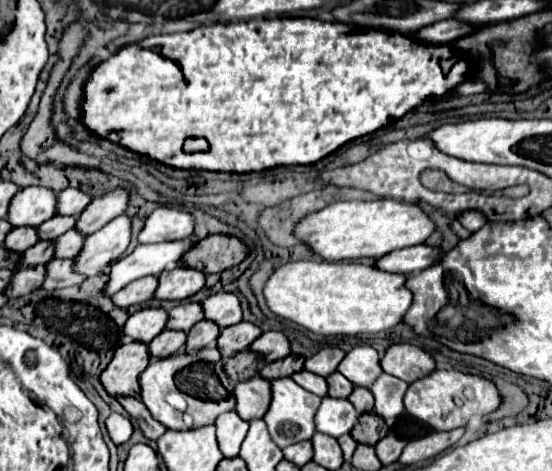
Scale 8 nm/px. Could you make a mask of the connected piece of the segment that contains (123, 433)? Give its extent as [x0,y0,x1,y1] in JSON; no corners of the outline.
[106,412,132,446]

